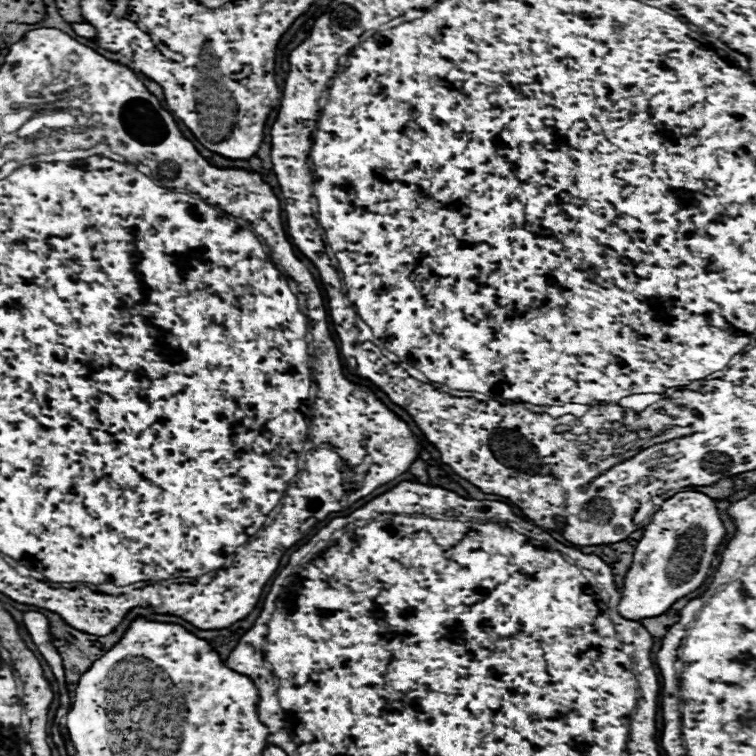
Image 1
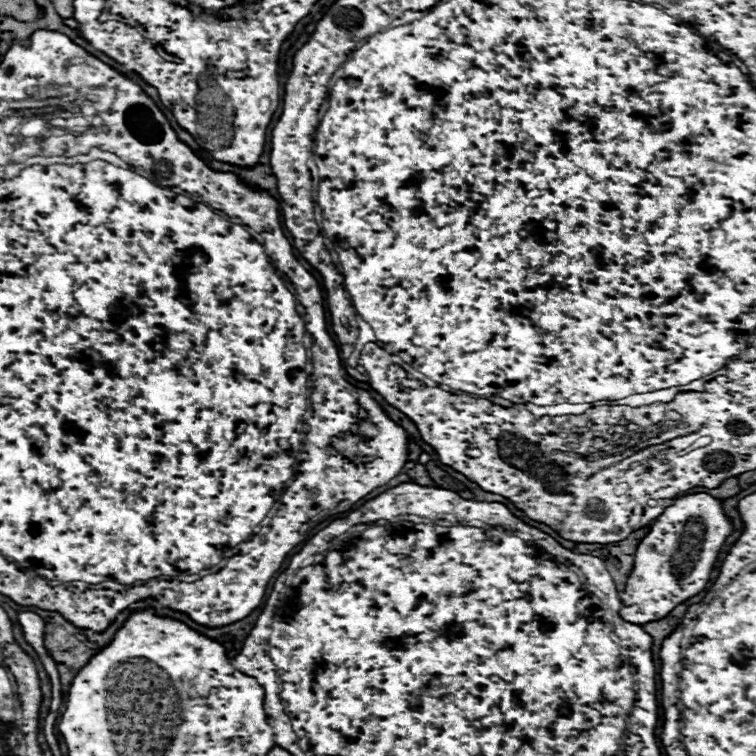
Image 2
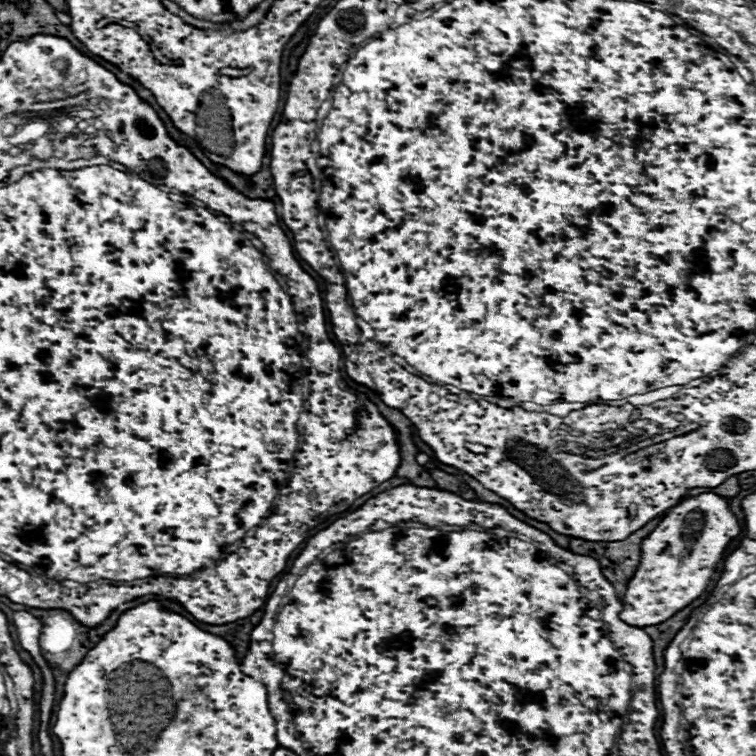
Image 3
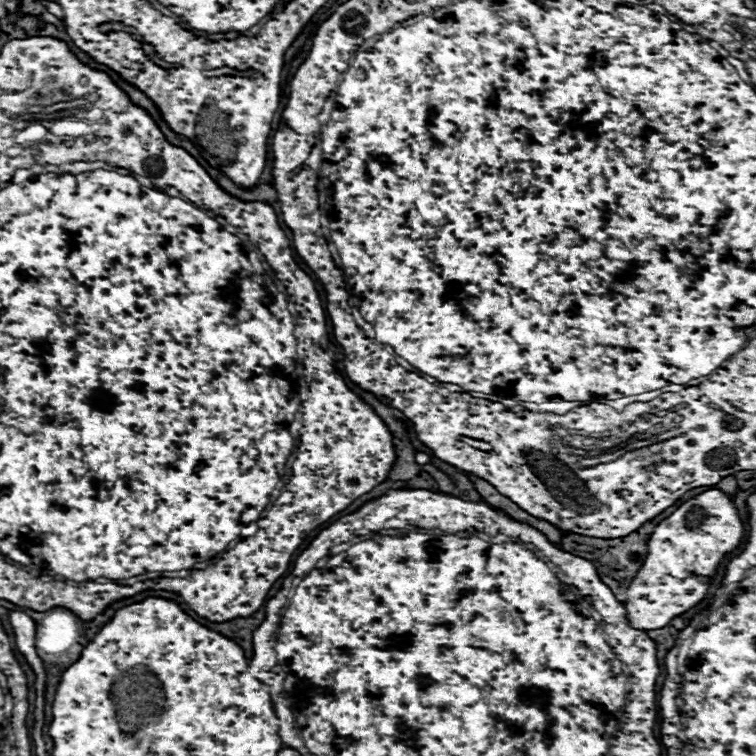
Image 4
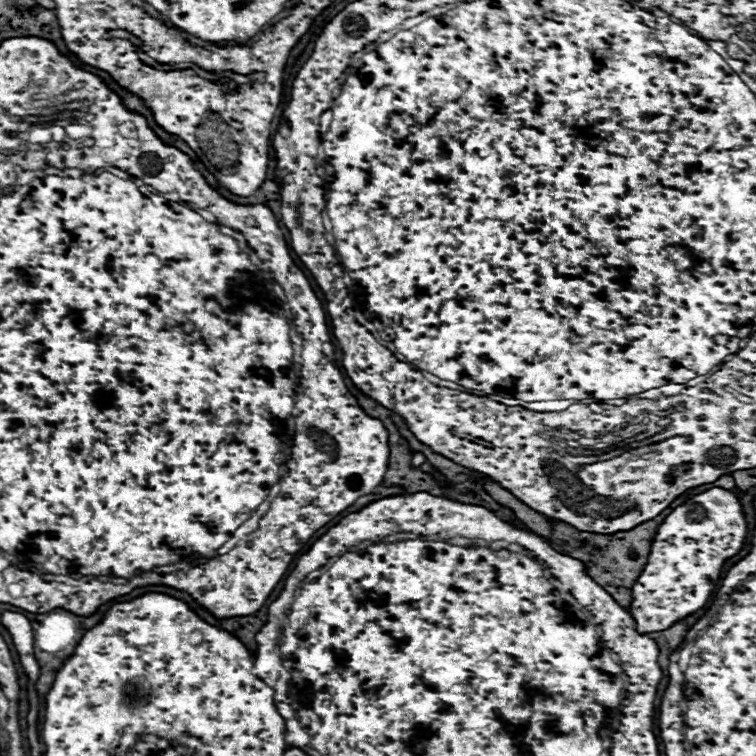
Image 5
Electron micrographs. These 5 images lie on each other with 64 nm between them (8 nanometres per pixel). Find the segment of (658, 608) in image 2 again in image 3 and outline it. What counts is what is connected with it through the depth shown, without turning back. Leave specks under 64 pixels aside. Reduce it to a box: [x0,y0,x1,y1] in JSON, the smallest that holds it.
[620,492,740,628]

